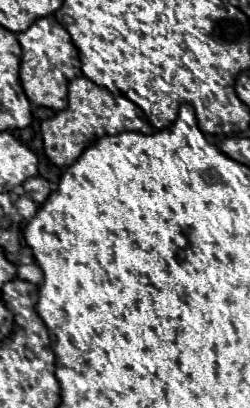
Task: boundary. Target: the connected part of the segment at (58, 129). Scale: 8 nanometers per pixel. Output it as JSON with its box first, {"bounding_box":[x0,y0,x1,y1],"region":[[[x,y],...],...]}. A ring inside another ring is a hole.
{"bounding_box":[42,77,154,167],"region":[[[76,77],[68,85],[68,109],[56,113],[54,117],[42,123],[44,151],[54,165],[70,167],[94,141],[124,131],[138,131],[144,135],[152,135],[154,127],[148,123],[140,107],[136,107],[128,97],[112,95],[108,89],[92,83],[88,77]]]}

